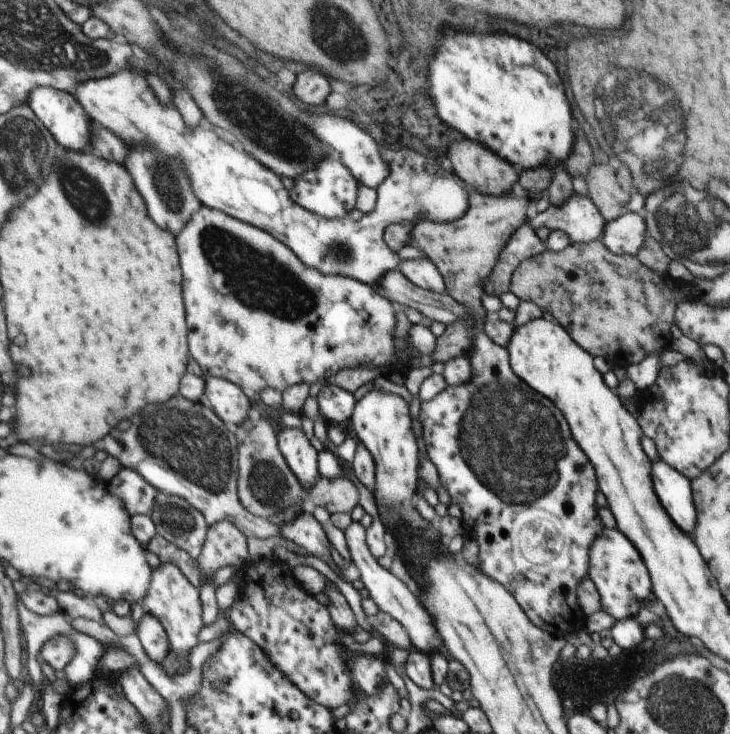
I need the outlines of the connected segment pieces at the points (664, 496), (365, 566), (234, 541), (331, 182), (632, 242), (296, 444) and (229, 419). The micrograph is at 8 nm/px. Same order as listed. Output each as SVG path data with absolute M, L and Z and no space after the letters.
M651 461L655 492L672 520L688 536L697 525L697 509L694 506L691 480L668 466L664 461Z
M353 521L348 529L344 531L346 540L352 555L352 561L358 566L361 576L360 580L364 582L366 595L368 595L377 605L380 611L391 614L404 628L407 628L408 634L415 648L419 651L434 654L435 648L432 642L438 638L438 632L434 630L434 622L430 620L430 614L424 610L420 600L410 592L410 588L402 580L394 577L389 570L384 569L372 556L367 545L367 532L360 521Z
M230 521L215 522L207 530L201 553L197 558L200 572L212 576L223 566L243 570L251 554L247 538Z
M335 153L326 156L316 167L305 171L294 180L295 187L288 191L292 200L320 217L327 219L344 218L349 216L350 211L355 208L360 183Z
M629 211L605 224L600 241L610 252L636 257L645 245L647 224L645 218Z
M278 427L278 444L282 456L301 485L310 491L319 481L318 451L302 429Z
M205 376L205 403L233 429L249 417L250 399L236 383L222 377Z

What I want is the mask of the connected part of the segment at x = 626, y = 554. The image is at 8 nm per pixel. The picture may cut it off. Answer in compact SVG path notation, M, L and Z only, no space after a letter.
M605 527L592 543L588 577L600 593L603 606L601 610L616 620L636 617L641 608L640 603L655 598L651 578L641 554L620 530Z

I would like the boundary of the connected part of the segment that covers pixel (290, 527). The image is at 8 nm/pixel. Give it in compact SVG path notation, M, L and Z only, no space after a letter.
M302 511L294 520L281 526L281 534L328 563L330 561L330 540L326 537L323 525L312 513Z

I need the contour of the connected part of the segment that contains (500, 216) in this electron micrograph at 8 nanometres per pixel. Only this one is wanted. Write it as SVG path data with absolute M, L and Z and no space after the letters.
M476 190L469 192L469 209L462 218L440 224L422 220L412 228L409 244L420 248L438 267L448 293L467 311L463 319L447 324L444 333L437 338L437 347L432 354L434 362L469 356L475 332L488 320L489 313L482 305L483 282L492 274L499 254L510 237L526 222L529 198L516 198L513 192L500 196L485 195Z

